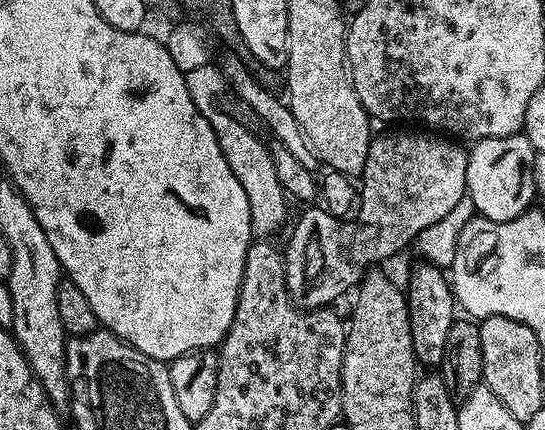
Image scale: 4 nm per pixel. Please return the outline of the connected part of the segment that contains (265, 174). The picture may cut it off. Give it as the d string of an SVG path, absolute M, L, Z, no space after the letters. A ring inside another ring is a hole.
M206 64L184 73L185 88L189 88L189 96L198 108L199 114L213 128L217 136L217 144L221 144L221 152L233 168L233 176L241 180L241 188L245 188L245 196L249 196L249 216L251 217L251 232L255 236L271 236L274 230L283 226L287 218L287 203L289 198L284 193L281 182L277 178L277 170L273 168L268 143L262 142L251 130L246 130L235 118L230 118L221 107L215 103L215 98L228 89L227 80L218 65Z

